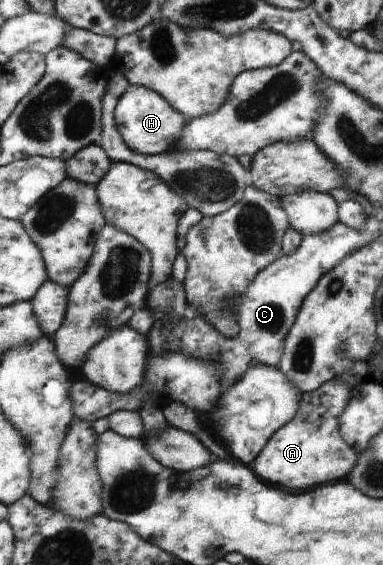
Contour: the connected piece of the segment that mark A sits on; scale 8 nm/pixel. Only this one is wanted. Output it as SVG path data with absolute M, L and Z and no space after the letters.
M335 378L327 381L326 384L323 384L321 388L314 392L302 393L300 412L285 428L279 429L271 436L267 449L263 449L263 457L259 457L259 461L254 461L255 465L250 465L254 472L265 482L270 482L275 486L281 486L293 492L304 492L305 490L311 490L311 487L315 487L315 485L333 483L333 481L337 482L343 477L349 477L358 461L355 451L349 447L349 443L341 435L339 415L345 411L347 403L353 395L351 393L353 388L347 381Z

